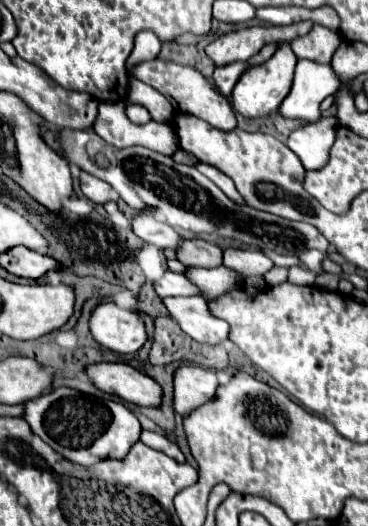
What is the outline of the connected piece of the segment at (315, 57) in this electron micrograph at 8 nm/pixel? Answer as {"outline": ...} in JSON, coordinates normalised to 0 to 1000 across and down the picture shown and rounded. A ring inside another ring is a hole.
{"outline":[[[859,46],[848,61],[837,61],[837,68],[815,68],[815,76],[799,76],[788,87],[810,110],[883,122],[899,118],[924,80],[929,72],[918,61]]]}

